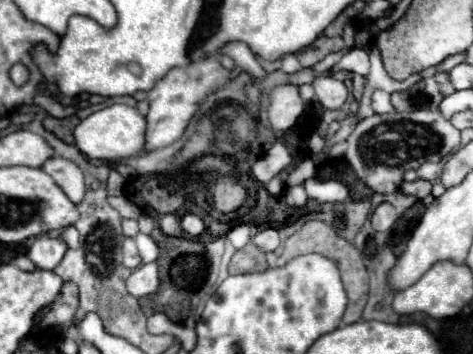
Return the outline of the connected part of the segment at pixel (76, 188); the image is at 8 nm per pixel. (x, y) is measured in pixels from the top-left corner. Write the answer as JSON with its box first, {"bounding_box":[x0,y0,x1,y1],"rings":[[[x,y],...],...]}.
{"bounding_box":[42,157,86,203],"rings":[[[50,157],[42,169],[62,187],[72,203],[80,203],[86,195],[86,181],[82,169],[64,157]]]}

